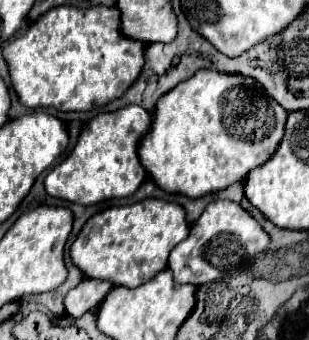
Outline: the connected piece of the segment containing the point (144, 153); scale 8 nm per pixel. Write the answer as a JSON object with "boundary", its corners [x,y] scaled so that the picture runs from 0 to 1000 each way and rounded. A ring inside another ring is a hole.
{"boundary":[[[650,203],[618,232],[579,244],[508,297],[495,362],[463,409],[469,421],[450,426],[443,456],[508,550],[547,568],[586,568],[631,585],[670,568],[715,562],[767,532],[786,532],[806,497],[825,497],[858,474],[871,474],[916,409],[922,350],[929,350],[929,326],[883,285],[871,285],[851,268],[845,244],[832,244],[825,232]],[[767,268],[780,279],[773,291],[780,303],[748,303],[735,279],[761,279]],[[773,356],[780,356],[780,379],[754,391]]]}

